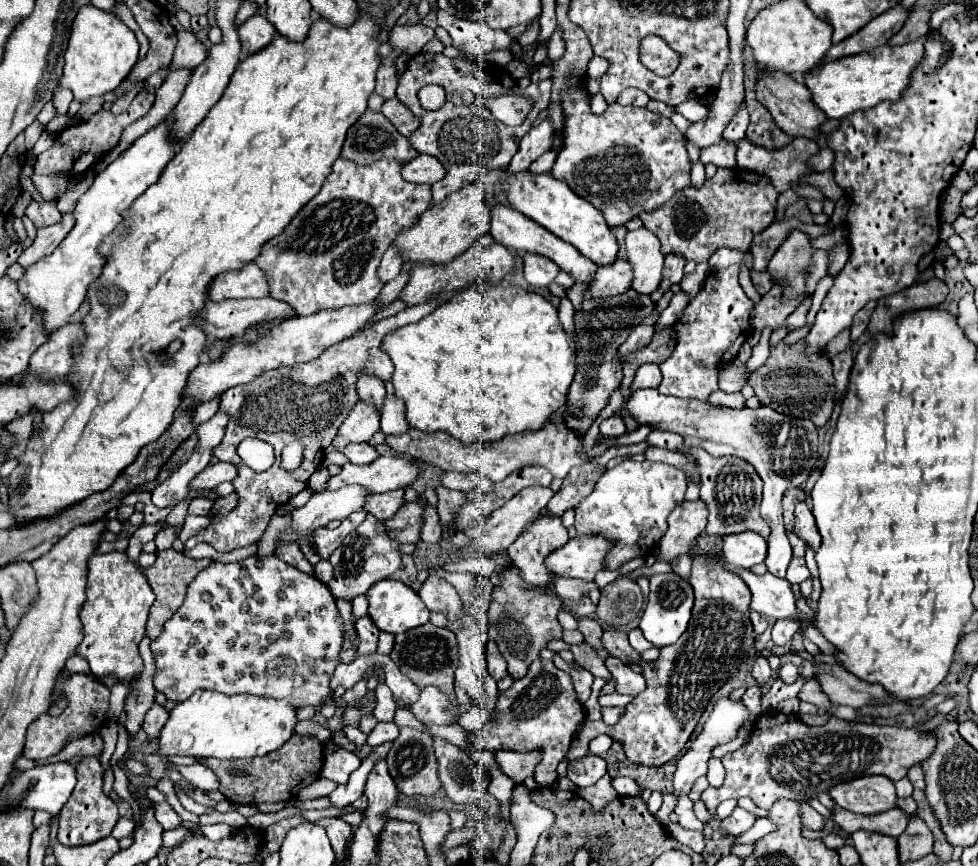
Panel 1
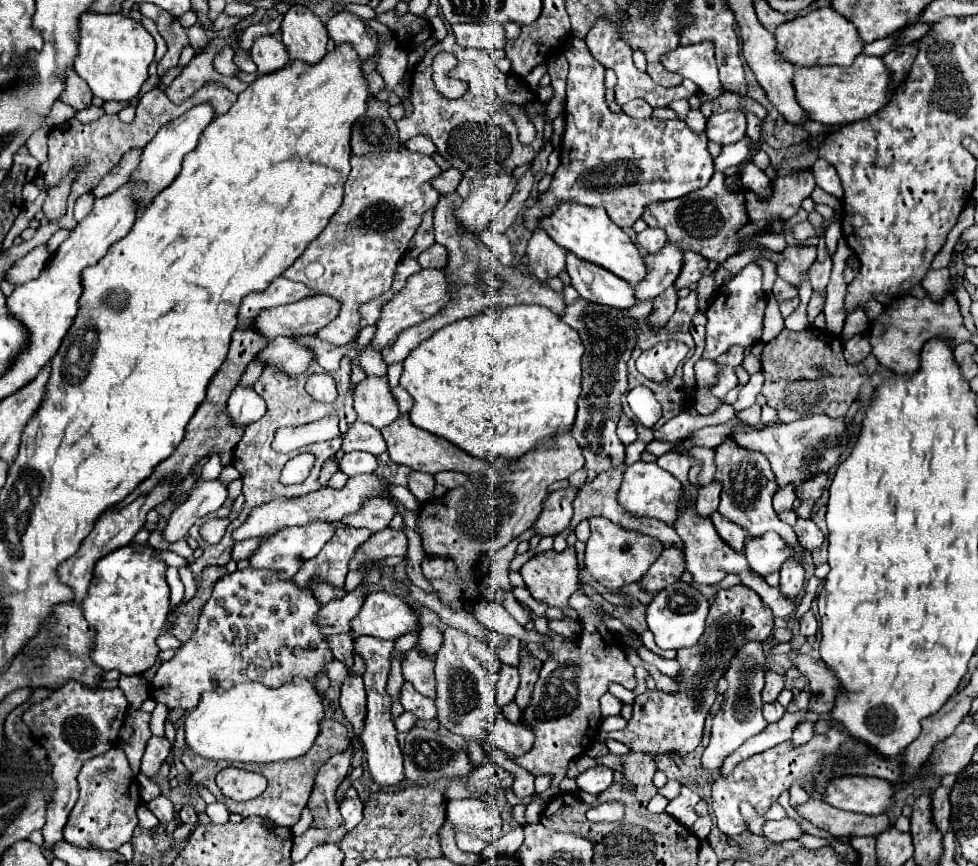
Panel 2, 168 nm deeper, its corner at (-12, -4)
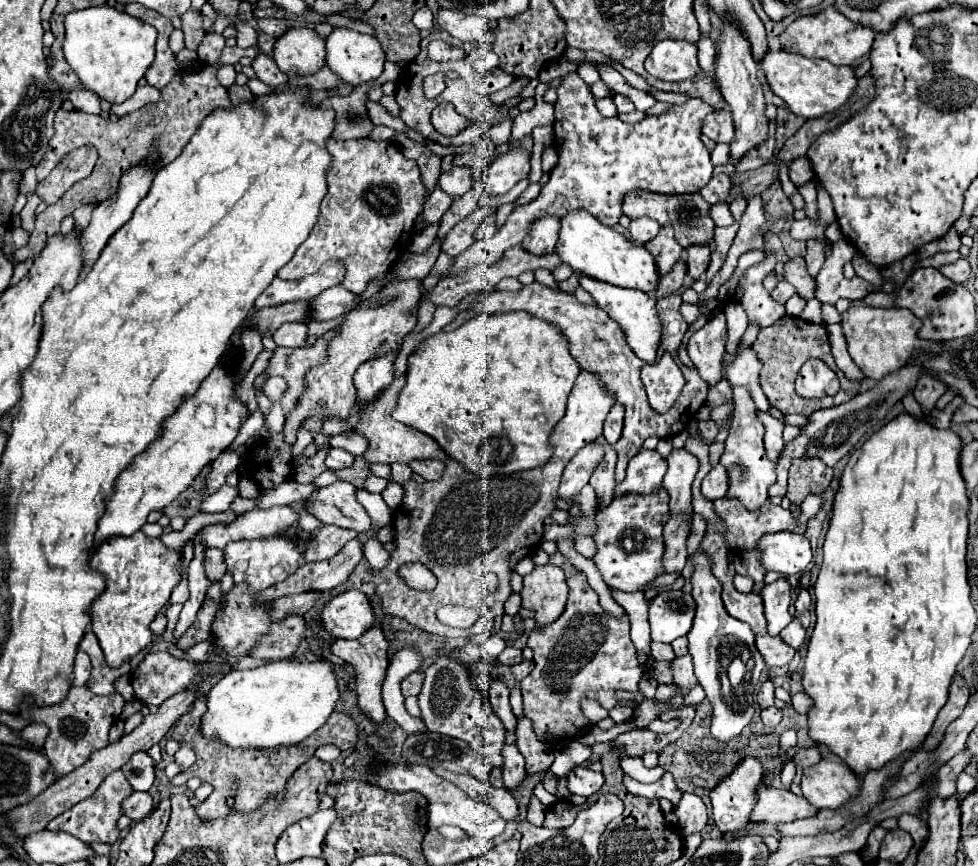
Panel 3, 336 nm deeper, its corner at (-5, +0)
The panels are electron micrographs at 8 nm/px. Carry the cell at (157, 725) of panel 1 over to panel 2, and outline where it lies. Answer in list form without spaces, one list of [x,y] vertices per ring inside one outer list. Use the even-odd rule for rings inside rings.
[[[151,736],[149,742],[147,742],[147,750],[143,754],[143,760],[141,760],[141,772],[145,776],[155,776],[159,766],[167,760],[171,752],[171,744],[167,740],[167,736]]]

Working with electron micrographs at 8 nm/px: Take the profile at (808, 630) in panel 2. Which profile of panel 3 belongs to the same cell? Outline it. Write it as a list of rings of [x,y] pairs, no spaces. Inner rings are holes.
[[[806,588],[800,590],[794,606],[796,606],[796,618],[802,622],[804,628],[808,628],[808,624],[810,624],[810,592]]]

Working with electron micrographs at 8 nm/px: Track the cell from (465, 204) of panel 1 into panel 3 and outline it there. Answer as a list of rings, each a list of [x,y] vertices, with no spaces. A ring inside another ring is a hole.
[[[512,148],[506,154],[490,162],[486,174],[486,186],[492,196],[506,194],[514,184],[524,180],[530,172],[530,152],[522,148]]]

